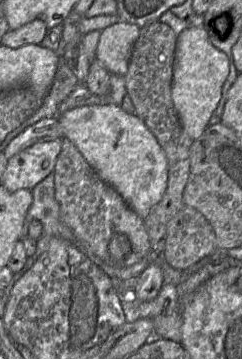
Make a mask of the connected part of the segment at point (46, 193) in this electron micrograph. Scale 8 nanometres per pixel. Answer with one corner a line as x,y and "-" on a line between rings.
54,171
48,175
44,180
38,183
32,190
33,202
26,215
26,223
39,221
42,225
43,231
41,238
36,241
36,252
32,257
39,258
48,248
49,242
52,238
58,237
69,241
77,247
77,239
72,230
66,226
60,219
60,205
55,199
54,192

